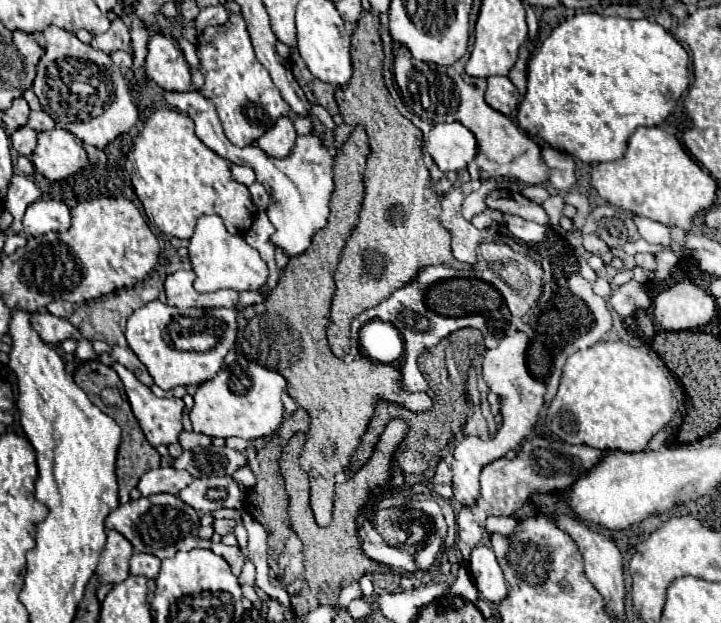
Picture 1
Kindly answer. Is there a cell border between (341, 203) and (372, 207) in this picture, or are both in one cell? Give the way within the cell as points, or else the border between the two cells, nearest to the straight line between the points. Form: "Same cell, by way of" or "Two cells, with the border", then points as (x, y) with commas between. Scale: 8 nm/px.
Two cells, with the border (340, 258), (346, 241), (348, 241), (354, 227), (357, 225), (360, 209), (364, 202), (364, 173), (366, 172), (367, 158), (370, 152)

